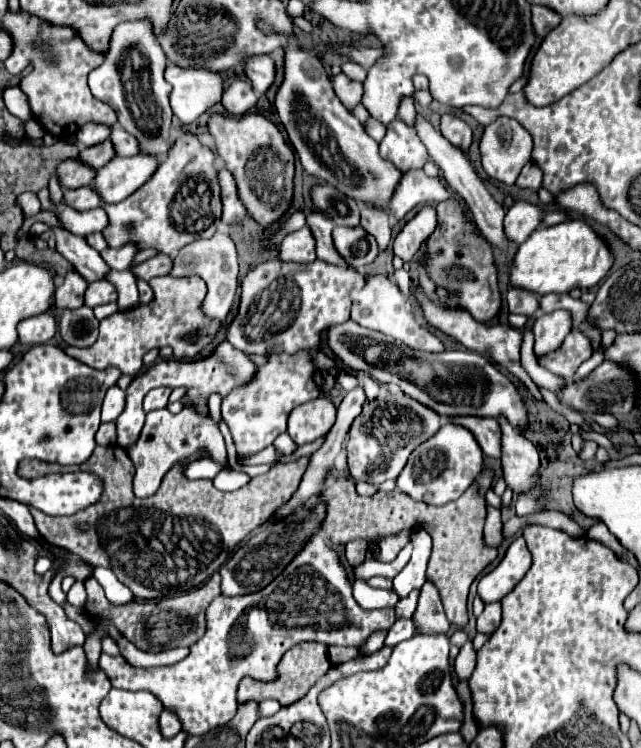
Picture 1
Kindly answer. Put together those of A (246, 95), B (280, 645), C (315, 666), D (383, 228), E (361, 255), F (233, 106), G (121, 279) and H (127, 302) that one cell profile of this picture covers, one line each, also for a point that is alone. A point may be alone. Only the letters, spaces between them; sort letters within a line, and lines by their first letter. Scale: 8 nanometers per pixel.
A F
B
C
D
E
G H

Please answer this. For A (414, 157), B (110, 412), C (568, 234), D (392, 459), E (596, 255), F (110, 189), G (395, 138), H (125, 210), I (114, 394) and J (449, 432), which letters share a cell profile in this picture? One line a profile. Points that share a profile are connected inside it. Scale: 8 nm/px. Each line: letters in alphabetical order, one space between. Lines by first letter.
A G
B I
C E
D
F
H
J

